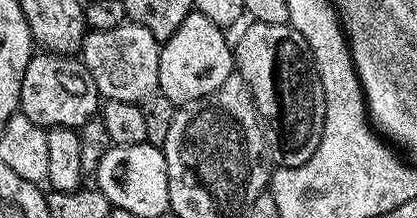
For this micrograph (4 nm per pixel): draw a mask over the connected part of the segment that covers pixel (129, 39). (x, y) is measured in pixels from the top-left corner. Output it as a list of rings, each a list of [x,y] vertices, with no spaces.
[[[124,21],[117,28],[90,30],[81,40],[79,58],[95,81],[102,100],[127,101],[140,104],[158,90],[159,57],[162,44],[143,25]]]

